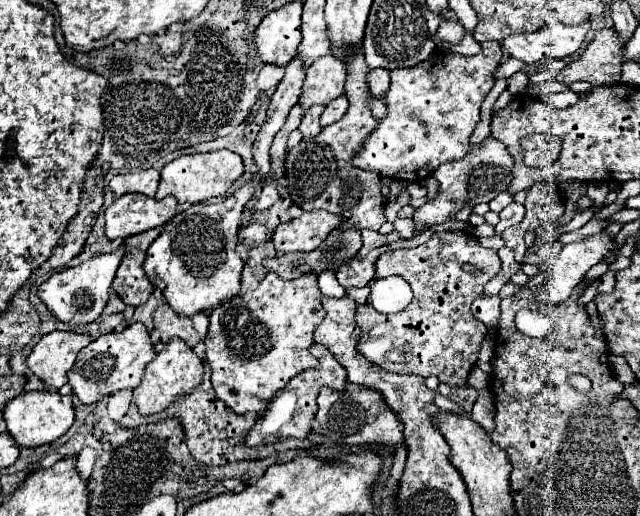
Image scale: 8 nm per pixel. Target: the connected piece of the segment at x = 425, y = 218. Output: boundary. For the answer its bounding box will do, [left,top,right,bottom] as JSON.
[413,136,513,236]

